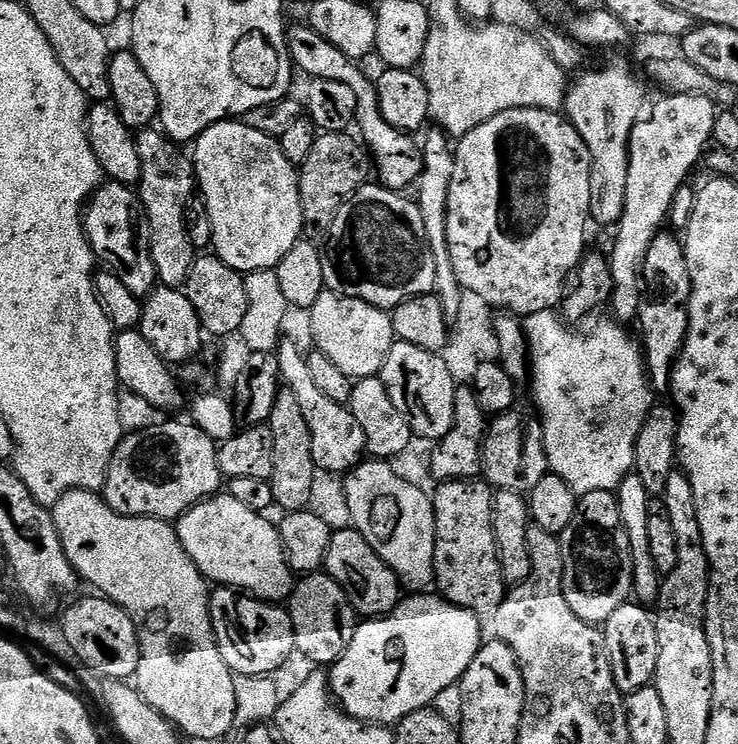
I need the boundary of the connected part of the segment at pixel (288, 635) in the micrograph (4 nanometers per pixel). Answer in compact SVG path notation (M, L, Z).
M217 587L211 593L212 625L222 658L237 676L272 676L296 652L294 626L287 607L258 600L237 589Z

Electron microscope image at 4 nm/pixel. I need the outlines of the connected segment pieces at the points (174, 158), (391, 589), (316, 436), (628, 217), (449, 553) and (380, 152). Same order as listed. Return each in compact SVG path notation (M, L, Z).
M149 126L135 133L136 145L138 146L138 158L142 162L142 174L138 185L138 195L144 203L144 212L148 216L148 225L150 226L150 250L154 258L154 270L156 279L163 287L183 289L184 284L188 281L190 266L196 260L198 255L197 245L192 243L189 236L188 222L186 213L190 207L192 192L197 191L198 185L194 175L194 164L191 159L188 160L183 156L181 145L174 140L169 140L163 131Z
M353 527L333 531L330 550L324 559L324 568L327 575L332 576L338 586L342 586L352 608L361 617L386 616L396 609L402 599L402 585L396 572L390 570L390 566L382 562L382 558L378 558L374 546L370 546L370 542L366 542L366 538L362 538L362 534Z
M281 339L275 350L280 367L280 379L292 391L294 398L298 398L302 414L306 418L306 426L310 426L310 446L314 449L314 462L317 469L326 472L347 474L361 463L365 455L366 434L362 434L362 426L358 426L358 418L354 418L352 409L333 402L318 390L318 385L310 375L310 366L305 349L300 349L294 341Z
M682 94L665 95L652 108L648 120L641 119L628 143L628 178L624 217L616 232L616 245L610 255L612 291L610 305L617 321L635 321L646 299L644 267L650 246L661 235L664 219L672 208L684 179L704 156L704 147L712 140L718 105L708 97Z
M483 479L445 480L432 496L436 519L434 584L445 600L481 618L491 617L502 606L506 585L492 521L493 489Z
M303 26L304 28L288 28L288 52L292 55L292 63L297 69L300 68L308 75L308 78L315 78L317 80L329 80L330 82L342 82L342 86L350 86L350 90L354 90L354 94L358 98L358 110L356 111L355 127L360 128L358 131L359 139L362 141L365 149L370 153L371 163L374 165L374 172L378 177L379 183L383 187L390 189L391 192L403 193L404 188L410 189L417 183L420 175L423 174L423 151L419 143L416 144L411 135L402 130L398 130L394 126L390 126L380 113L378 106L378 94L376 93L376 86L373 77L367 76L363 72L361 65L357 61L351 60L346 54L342 54L342 50L338 50L338 46L330 46L330 42L326 42L326 38L322 38L313 30L311 26Z

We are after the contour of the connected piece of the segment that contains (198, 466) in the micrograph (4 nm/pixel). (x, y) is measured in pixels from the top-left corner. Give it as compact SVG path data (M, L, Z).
M168 418L165 424L144 428L141 432L129 431L121 440L118 450L108 467L102 489L105 502L123 516L152 516L156 520L179 521L201 500L221 491L222 477L218 466L218 444L211 440L194 422L179 424L176 418Z

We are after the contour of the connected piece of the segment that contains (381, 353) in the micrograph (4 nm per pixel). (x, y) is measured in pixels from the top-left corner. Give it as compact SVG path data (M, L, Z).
M326 290L318 302L314 302L310 316L315 351L326 354L326 358L330 358L330 362L334 362L342 374L352 377L353 381L381 375L387 354L394 343L392 317L385 309Z

